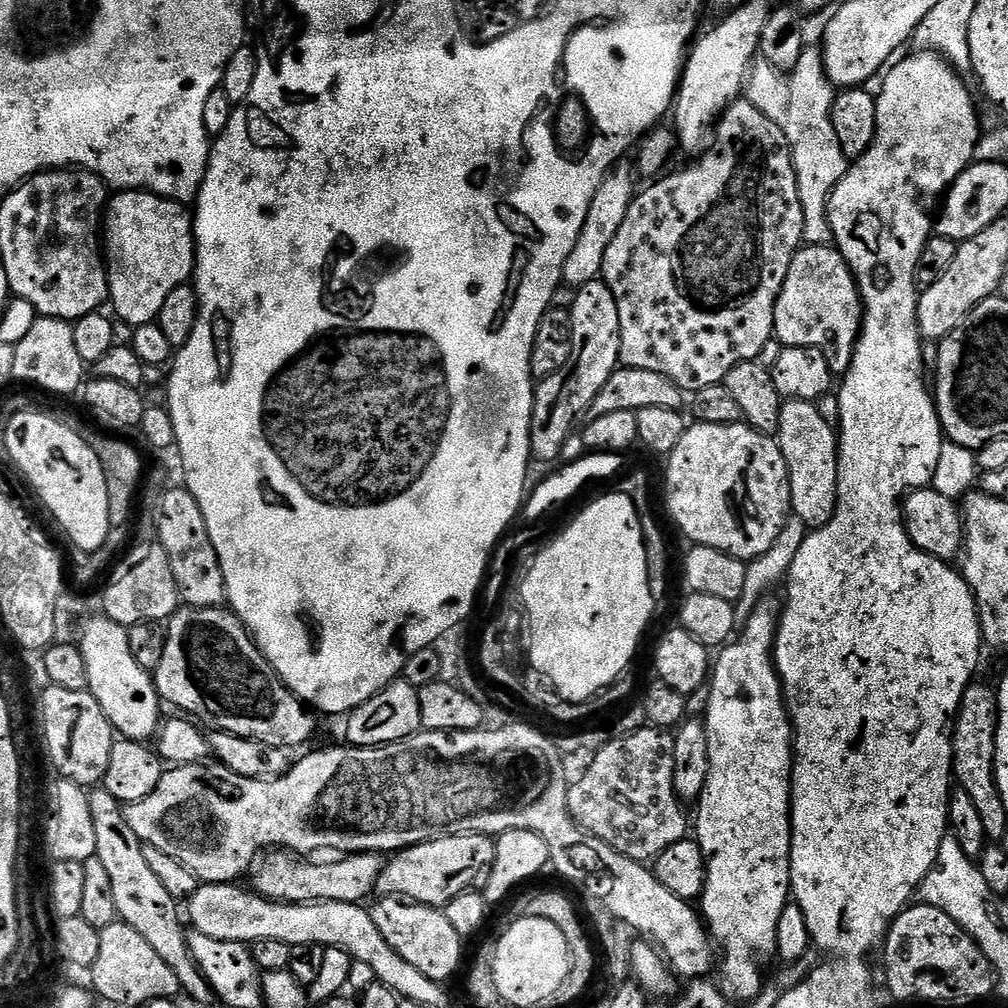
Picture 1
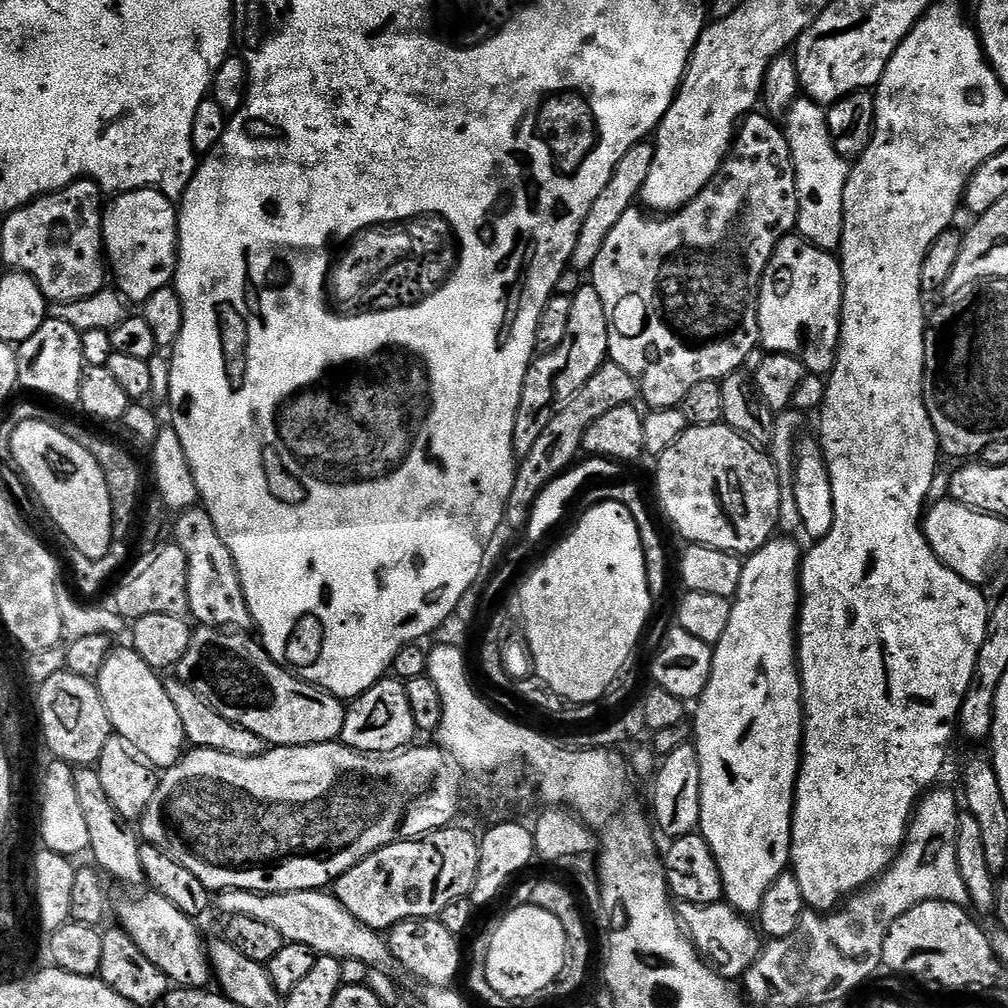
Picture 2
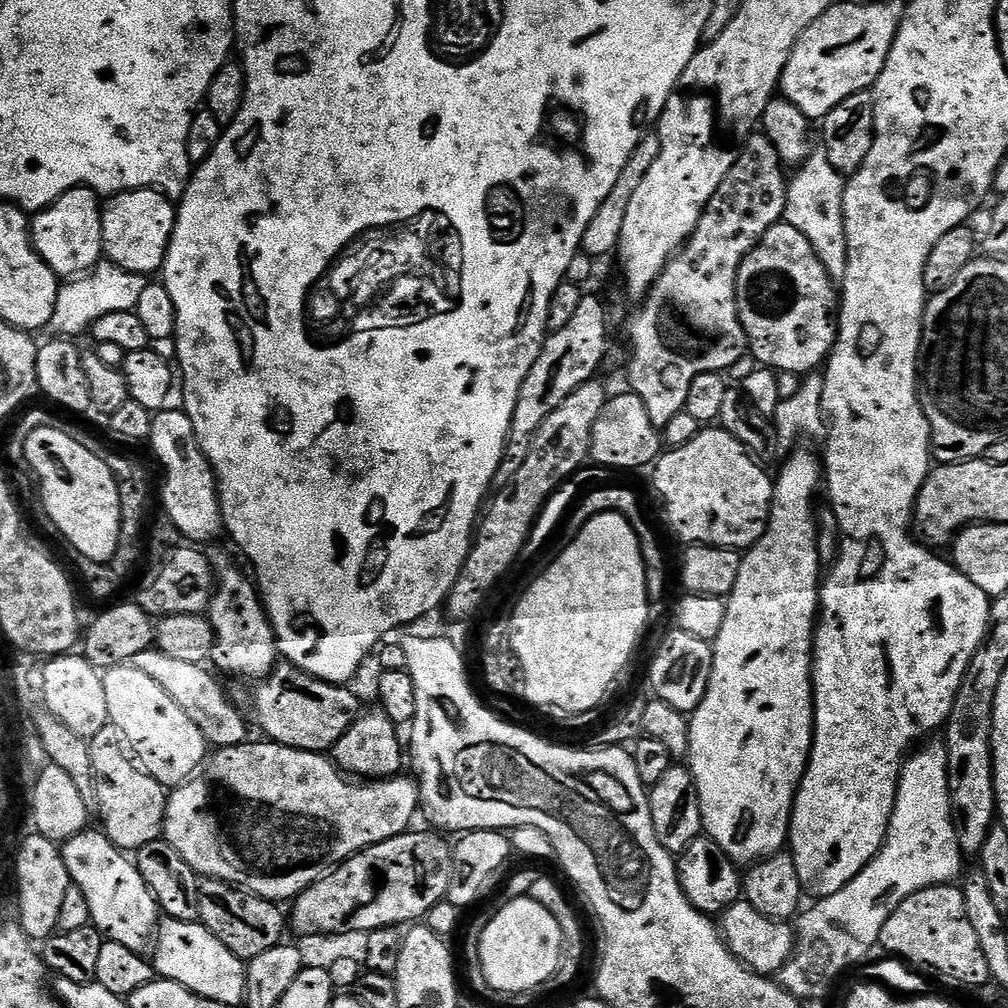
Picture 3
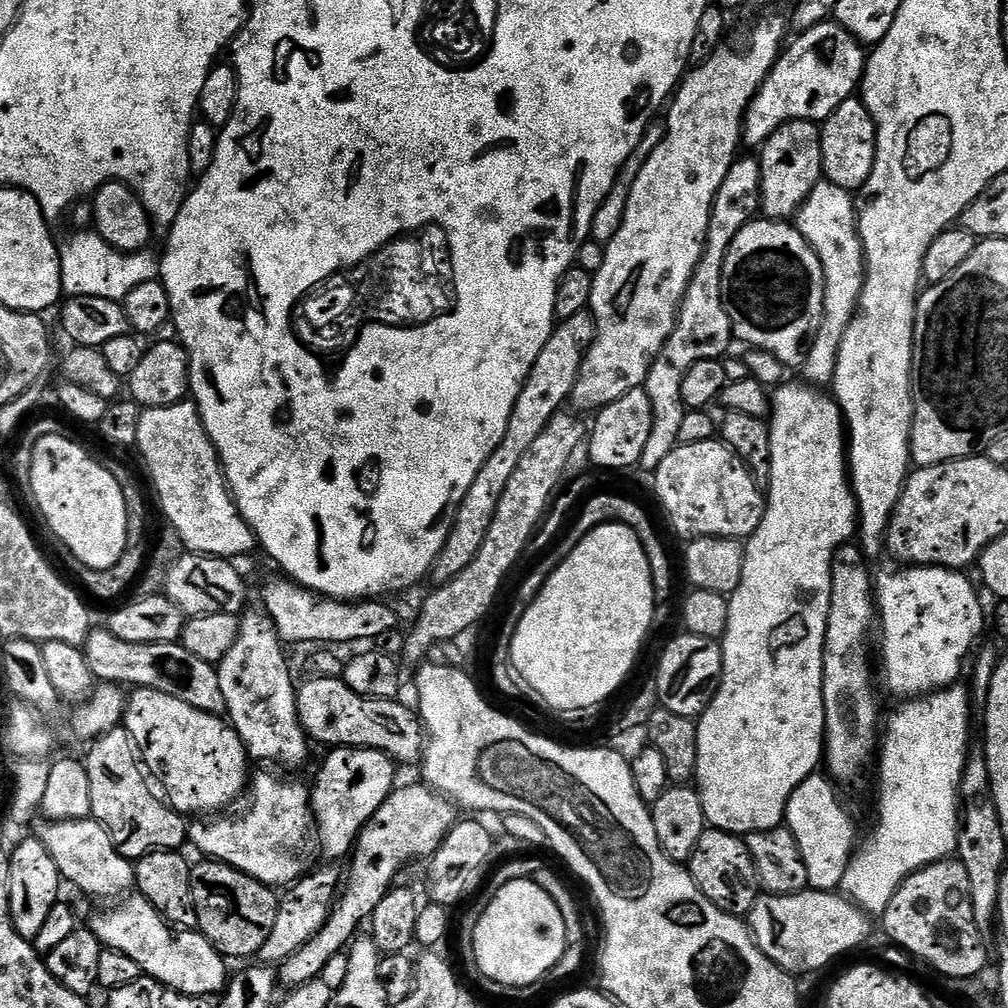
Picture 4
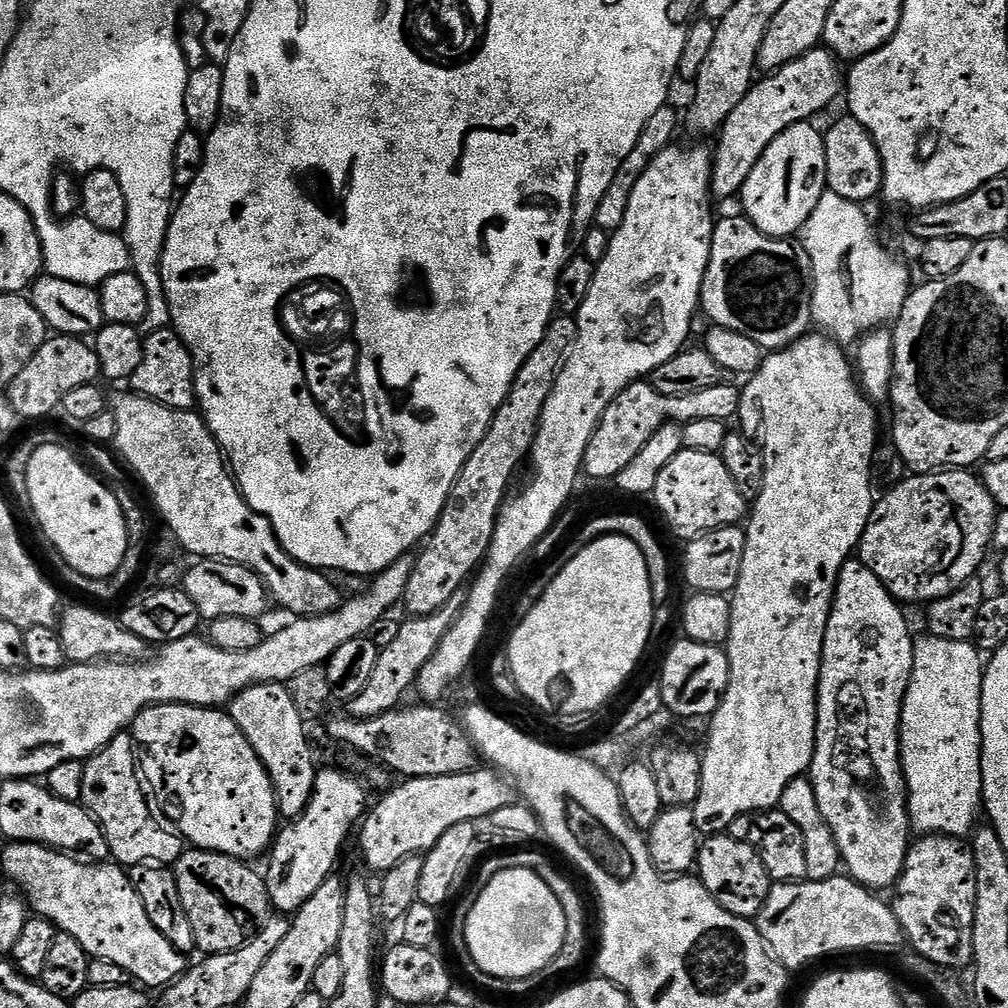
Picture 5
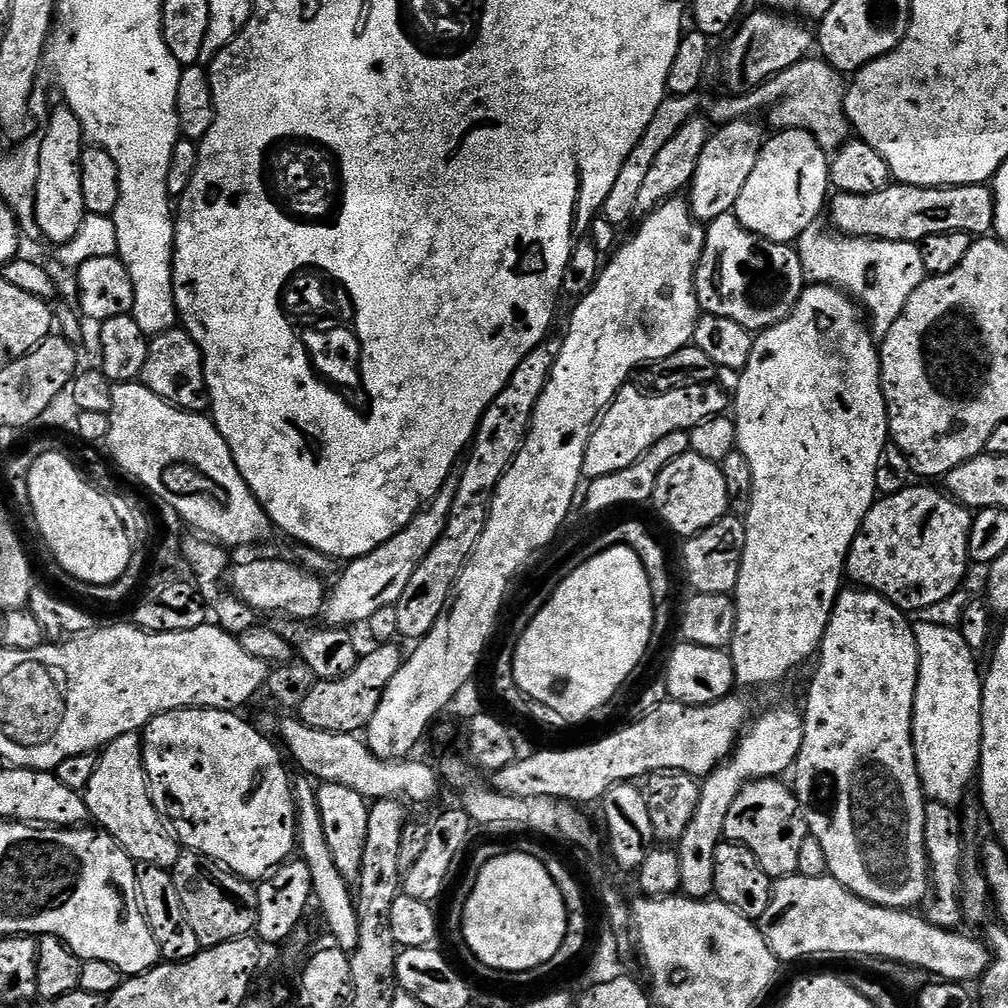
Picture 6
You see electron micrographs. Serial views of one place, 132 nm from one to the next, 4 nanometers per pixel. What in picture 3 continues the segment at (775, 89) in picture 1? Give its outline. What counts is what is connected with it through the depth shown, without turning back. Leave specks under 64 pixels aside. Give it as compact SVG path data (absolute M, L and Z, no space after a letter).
M823 150L813 151L812 155L799 165L800 172L791 177L788 197L784 207L784 220L794 230L798 230L810 242L814 254L822 262L833 281L843 281L848 265L848 243L844 225L844 186L845 177L841 176L826 158Z

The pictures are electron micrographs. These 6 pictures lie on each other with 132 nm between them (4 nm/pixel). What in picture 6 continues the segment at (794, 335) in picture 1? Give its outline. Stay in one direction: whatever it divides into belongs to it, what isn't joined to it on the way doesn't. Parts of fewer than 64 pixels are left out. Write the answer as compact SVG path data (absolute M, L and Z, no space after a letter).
M732 212L707 221L702 258L696 267L696 300L700 303L701 313L718 318L730 318L730 322L746 326L748 332L759 334L768 328L778 326L778 322L790 315L805 287L802 262L792 244L775 244L754 235L742 227Z

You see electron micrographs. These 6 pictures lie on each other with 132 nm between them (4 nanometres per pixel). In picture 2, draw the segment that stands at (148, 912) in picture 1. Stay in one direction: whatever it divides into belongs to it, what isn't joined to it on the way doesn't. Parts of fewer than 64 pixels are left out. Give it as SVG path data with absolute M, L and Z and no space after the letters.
M80 766L74 771L74 790L78 794L78 803L82 809L82 815L86 821L86 827L90 834L90 856L93 856L95 867L105 877L113 876L124 884L145 883L142 870L142 858L140 857L141 837L137 829L129 821L114 810L114 802L106 795L106 789L102 786L102 778L96 773L95 767Z

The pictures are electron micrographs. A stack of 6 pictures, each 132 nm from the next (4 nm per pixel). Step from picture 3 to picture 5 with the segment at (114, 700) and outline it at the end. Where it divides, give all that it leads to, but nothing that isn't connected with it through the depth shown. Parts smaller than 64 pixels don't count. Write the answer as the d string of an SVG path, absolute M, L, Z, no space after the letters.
M156 704L136 715L130 731L136 741L143 779L154 800L156 795L155 803L158 808L160 803L163 819L191 847L237 856L245 862L271 849L278 831L276 791L266 766L262 766L258 754L254 754L254 746L246 742L246 734L238 730L227 711L196 708L193 704Z

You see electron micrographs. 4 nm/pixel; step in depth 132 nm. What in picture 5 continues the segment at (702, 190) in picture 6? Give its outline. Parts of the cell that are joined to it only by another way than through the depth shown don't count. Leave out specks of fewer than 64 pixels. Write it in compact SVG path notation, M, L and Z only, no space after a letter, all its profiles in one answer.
M817 46L805 56L799 56L794 62L782 66L778 71L765 75L765 80L757 79L752 88L738 102L734 114L726 118L720 128L718 139L714 144L712 157L712 194L717 201L739 197L750 170L758 166L758 158L786 130L795 124L811 121L812 116L828 108L842 92L842 72L836 69L837 57L827 48Z

